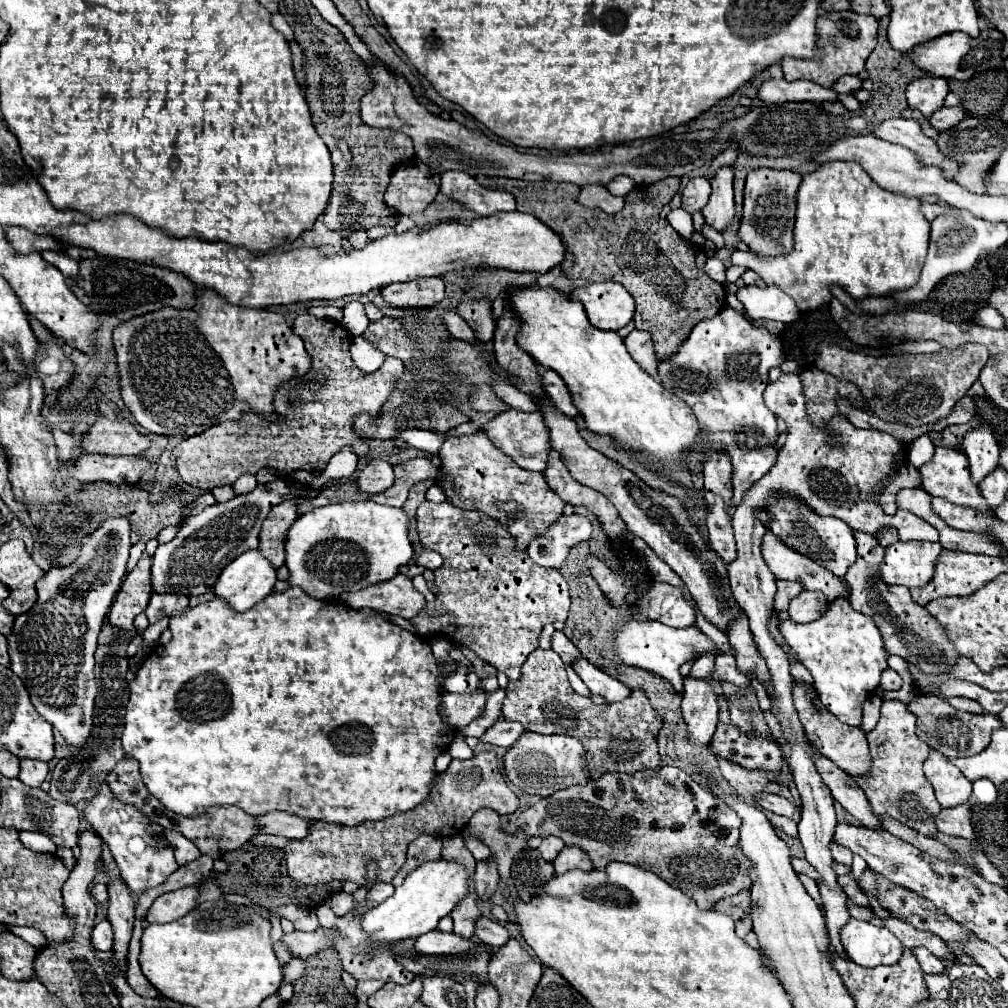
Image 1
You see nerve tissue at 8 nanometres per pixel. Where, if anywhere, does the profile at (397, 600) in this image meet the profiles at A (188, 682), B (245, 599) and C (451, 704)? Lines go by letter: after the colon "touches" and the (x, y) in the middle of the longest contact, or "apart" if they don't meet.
A: touches (347, 605)
B: apart
C: apart

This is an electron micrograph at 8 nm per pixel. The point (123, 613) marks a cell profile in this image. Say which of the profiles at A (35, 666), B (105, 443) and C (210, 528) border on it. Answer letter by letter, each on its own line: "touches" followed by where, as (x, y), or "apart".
A: touches (115, 597)
B: apart
C: touches (150, 576)

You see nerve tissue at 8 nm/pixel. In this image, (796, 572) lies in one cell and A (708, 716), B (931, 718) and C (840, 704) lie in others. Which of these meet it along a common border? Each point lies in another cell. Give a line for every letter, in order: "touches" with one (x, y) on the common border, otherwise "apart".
A: apart
B: apart
C: touches (838, 597)

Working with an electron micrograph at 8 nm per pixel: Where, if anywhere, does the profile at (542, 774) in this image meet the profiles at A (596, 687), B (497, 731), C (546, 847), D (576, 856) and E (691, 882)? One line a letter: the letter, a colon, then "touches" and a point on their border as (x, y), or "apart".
A: apart
B: touches (518, 740)
C: apart
D: apart
E: touches (567, 787)

